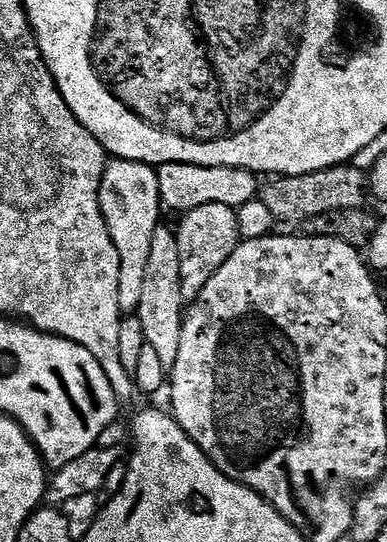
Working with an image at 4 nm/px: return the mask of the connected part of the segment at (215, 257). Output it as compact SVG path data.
M203 204L203 208L184 211L182 220L175 226L179 244L179 280L181 281L181 298L192 304L199 292L207 288L207 280L227 264L227 260L239 245L237 232L237 211L227 204Z

